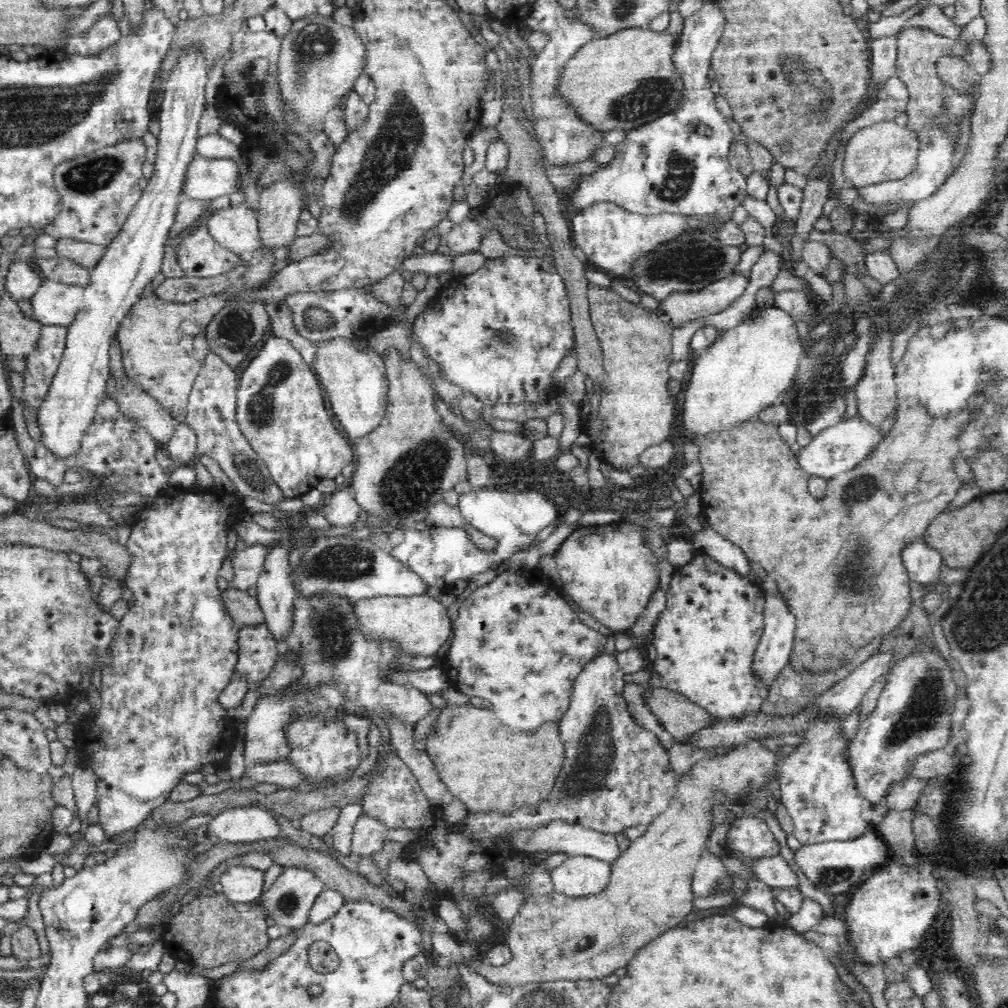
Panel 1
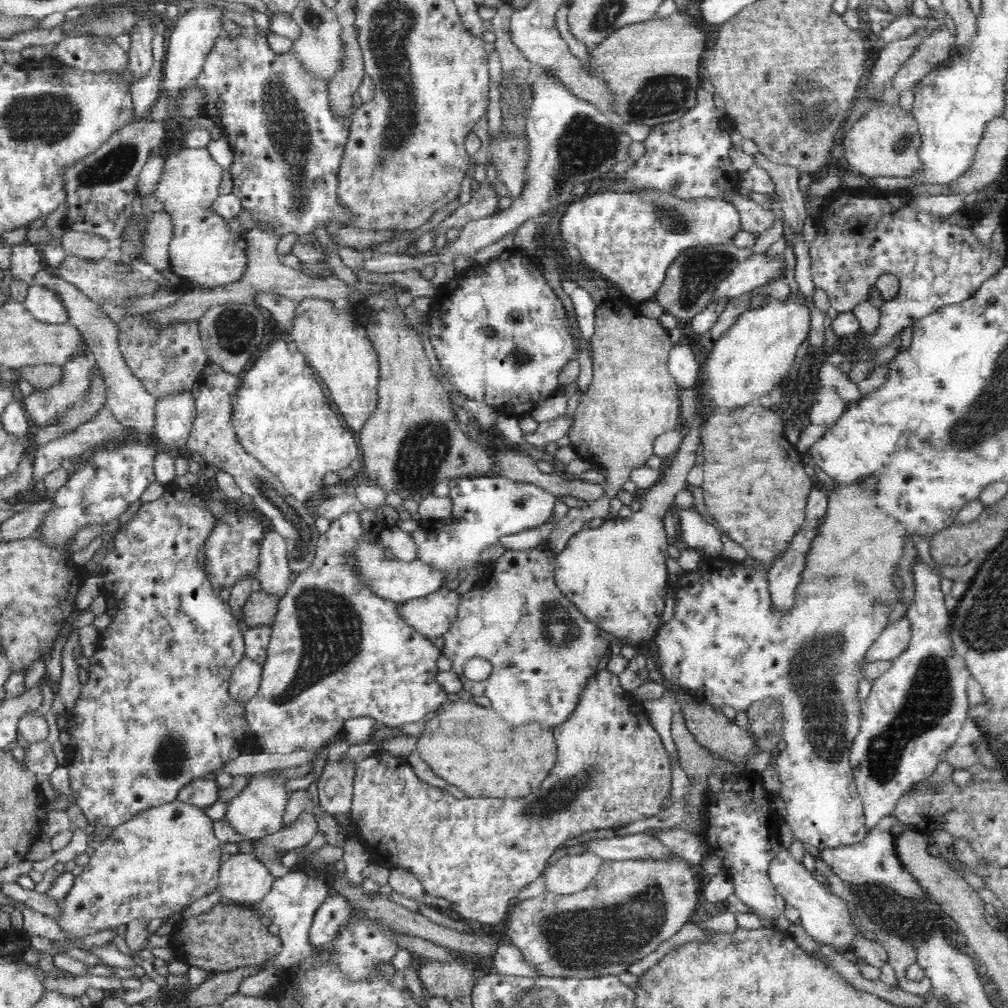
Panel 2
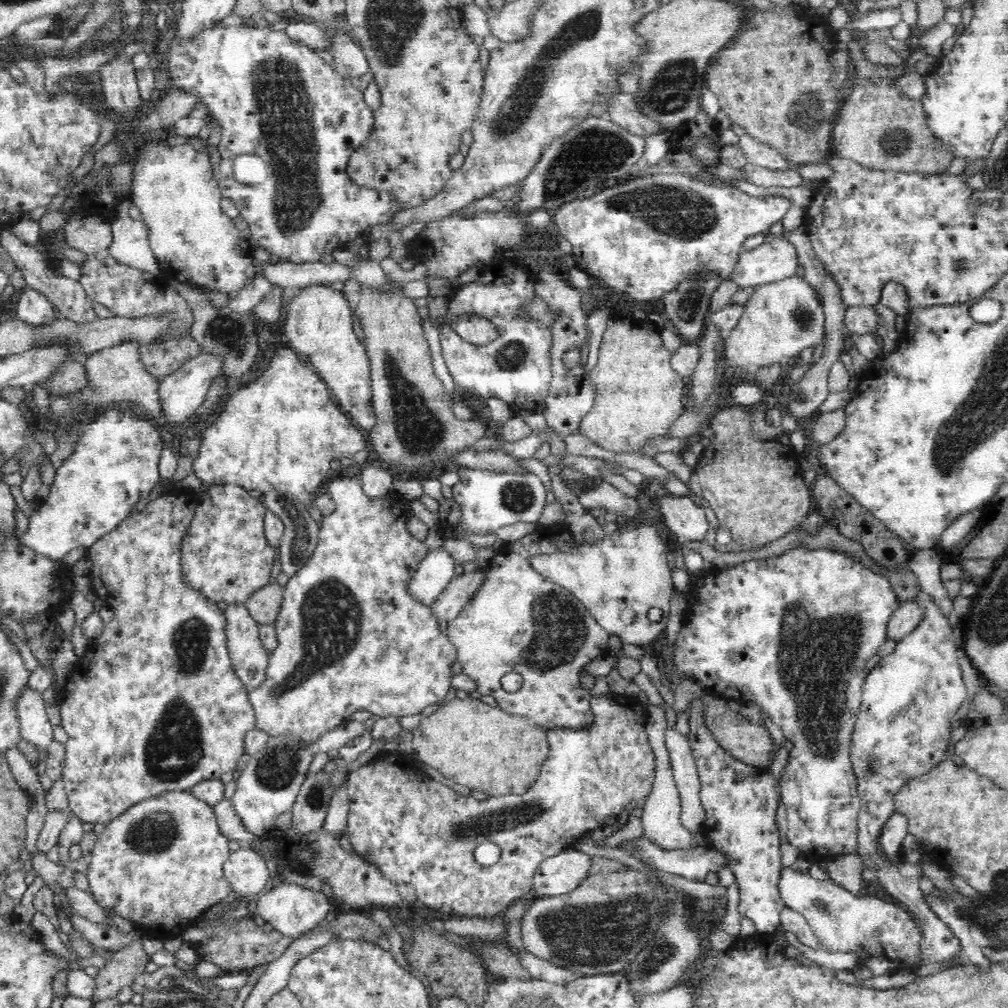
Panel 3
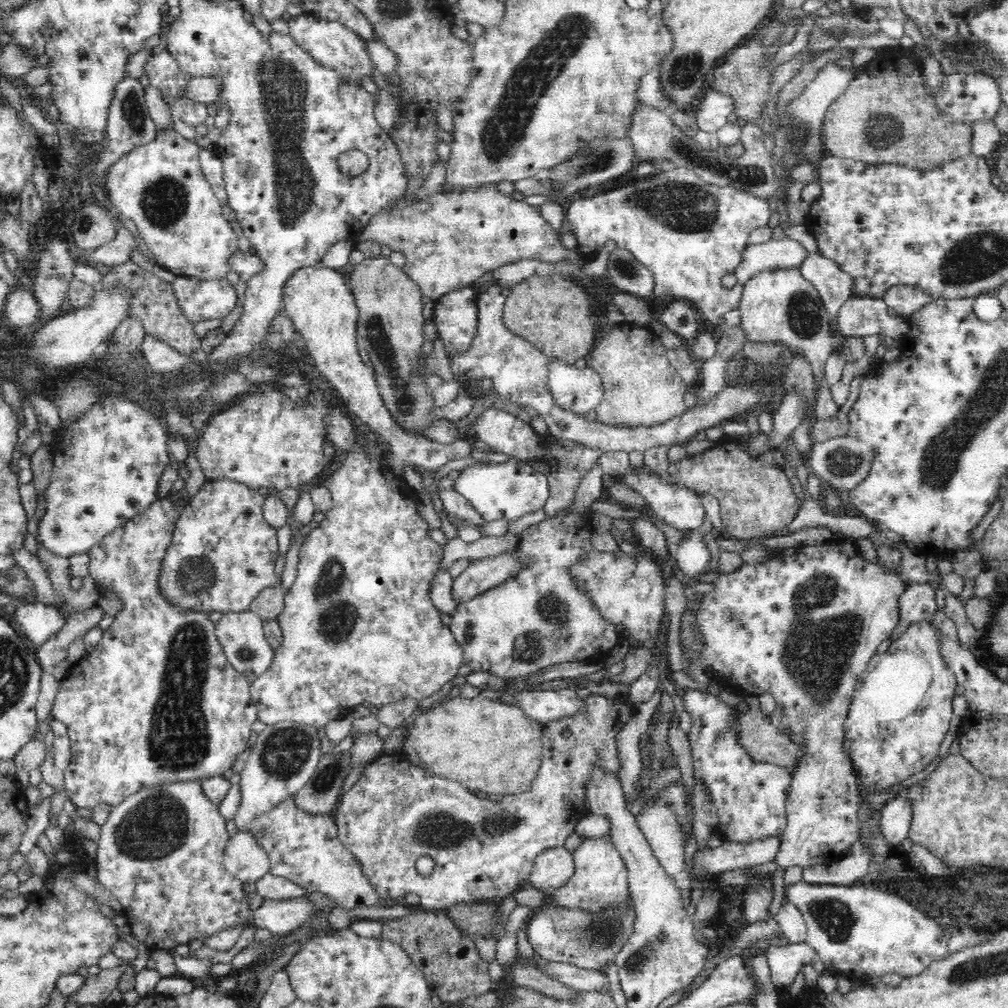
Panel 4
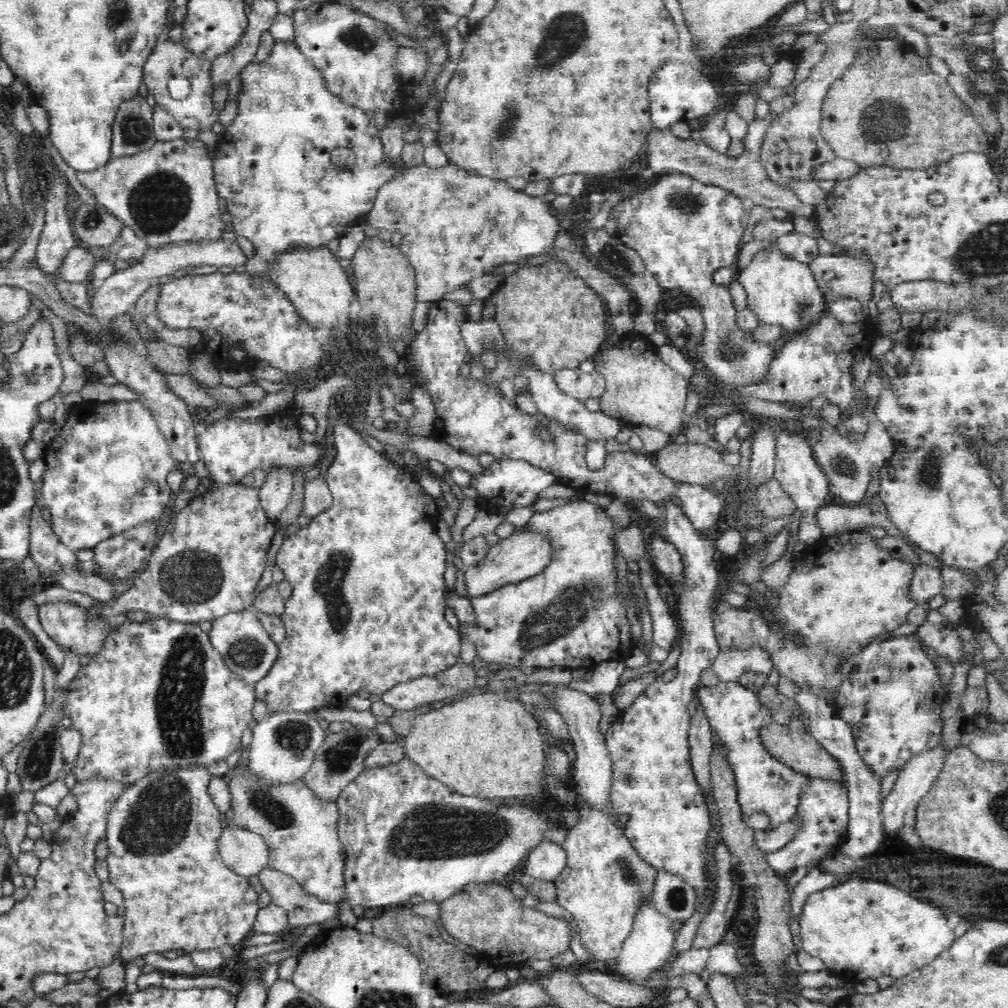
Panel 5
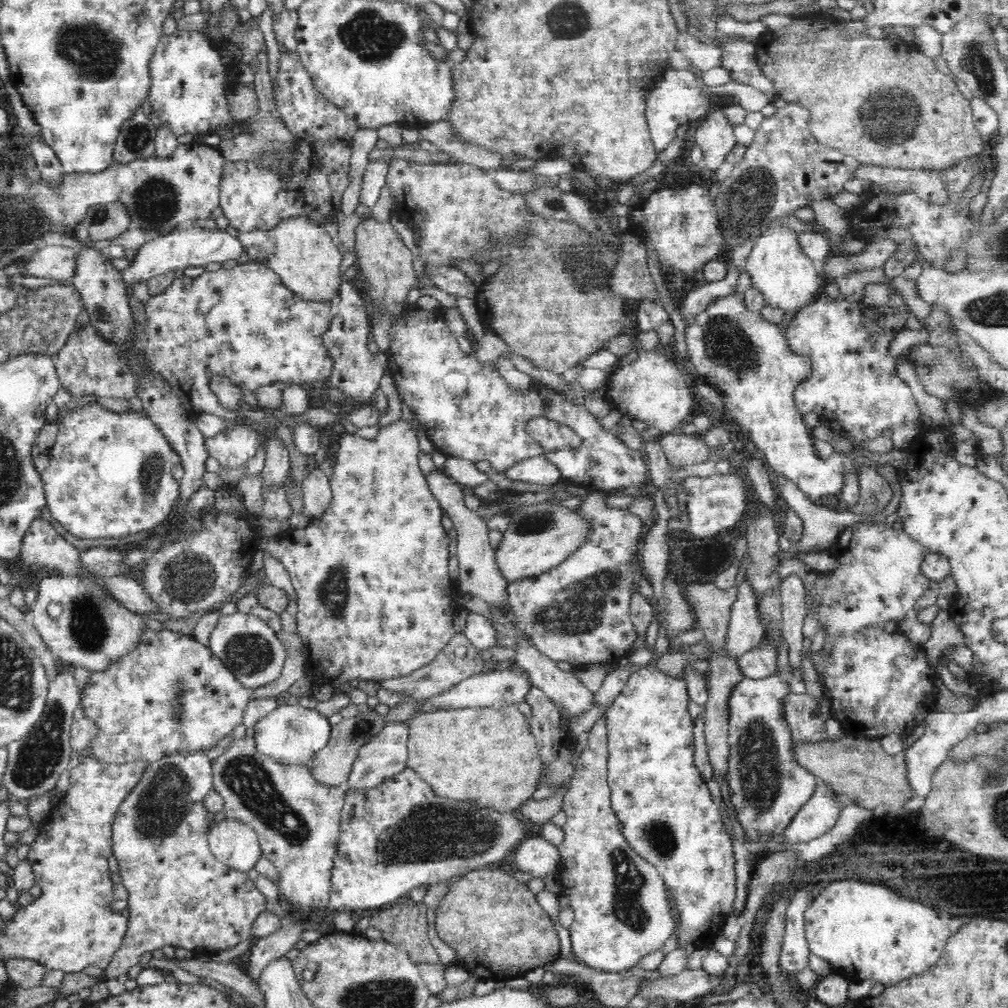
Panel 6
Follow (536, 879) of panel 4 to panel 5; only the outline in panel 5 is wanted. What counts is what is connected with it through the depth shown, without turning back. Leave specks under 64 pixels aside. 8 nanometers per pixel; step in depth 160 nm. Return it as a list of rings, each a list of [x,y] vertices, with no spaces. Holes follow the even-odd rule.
[[[542,839],[532,850],[529,850],[524,862],[525,873],[536,879],[552,882],[565,867],[566,857],[562,845]]]

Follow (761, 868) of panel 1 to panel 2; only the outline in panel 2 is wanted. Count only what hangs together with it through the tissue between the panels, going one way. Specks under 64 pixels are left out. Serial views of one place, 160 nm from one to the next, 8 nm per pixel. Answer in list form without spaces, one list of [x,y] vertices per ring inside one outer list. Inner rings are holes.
[[[783,847],[771,862],[768,875],[778,894],[784,898],[785,904],[799,912],[801,925],[808,935],[824,946],[833,946],[834,949],[851,948],[852,942],[860,933],[860,928],[846,900],[842,900],[840,896],[828,890],[822,882],[815,880],[804,864],[796,861],[790,851]]]

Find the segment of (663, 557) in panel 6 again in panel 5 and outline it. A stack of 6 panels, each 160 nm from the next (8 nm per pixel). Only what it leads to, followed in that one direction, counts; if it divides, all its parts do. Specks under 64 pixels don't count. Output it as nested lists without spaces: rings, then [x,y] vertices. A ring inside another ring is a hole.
[[[580,793],[573,808],[578,810],[578,824],[567,828],[566,840],[562,842],[567,861],[554,880],[558,889],[556,902],[572,914],[590,963],[606,965],[620,957],[640,908],[654,903],[658,869],[637,853],[616,821],[616,811],[596,809]]]

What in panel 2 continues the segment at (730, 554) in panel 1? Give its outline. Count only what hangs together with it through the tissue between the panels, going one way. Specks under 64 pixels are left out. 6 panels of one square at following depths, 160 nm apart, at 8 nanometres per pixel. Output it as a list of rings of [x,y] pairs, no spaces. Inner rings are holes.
[[[674,508],[676,522],[680,525],[679,537],[690,548],[707,552],[710,557],[722,556],[723,545],[719,528],[708,524],[698,510],[692,508]]]

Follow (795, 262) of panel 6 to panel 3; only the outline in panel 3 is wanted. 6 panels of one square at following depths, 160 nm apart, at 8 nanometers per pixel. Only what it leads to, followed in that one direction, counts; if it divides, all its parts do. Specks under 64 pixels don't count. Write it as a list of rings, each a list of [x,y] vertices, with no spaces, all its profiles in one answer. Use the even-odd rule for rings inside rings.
[[[794,275],[755,286],[754,293],[744,305],[743,315],[739,318],[738,324],[724,337],[725,368],[732,371],[733,378],[736,373],[742,373],[754,383],[755,372],[759,366],[797,359],[802,350],[816,348],[824,342],[824,330],[825,312],[822,303],[818,302],[818,294],[814,287],[800,276]]]

